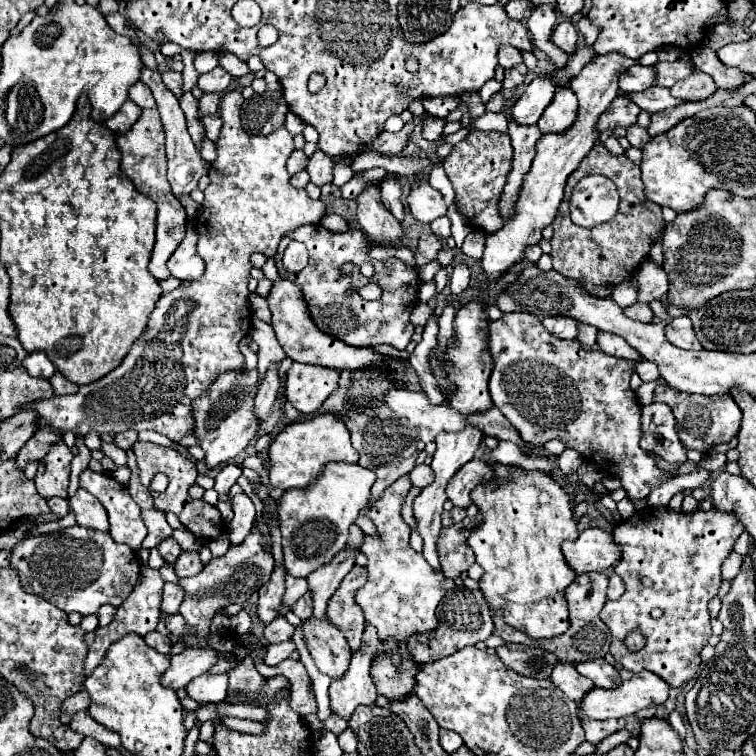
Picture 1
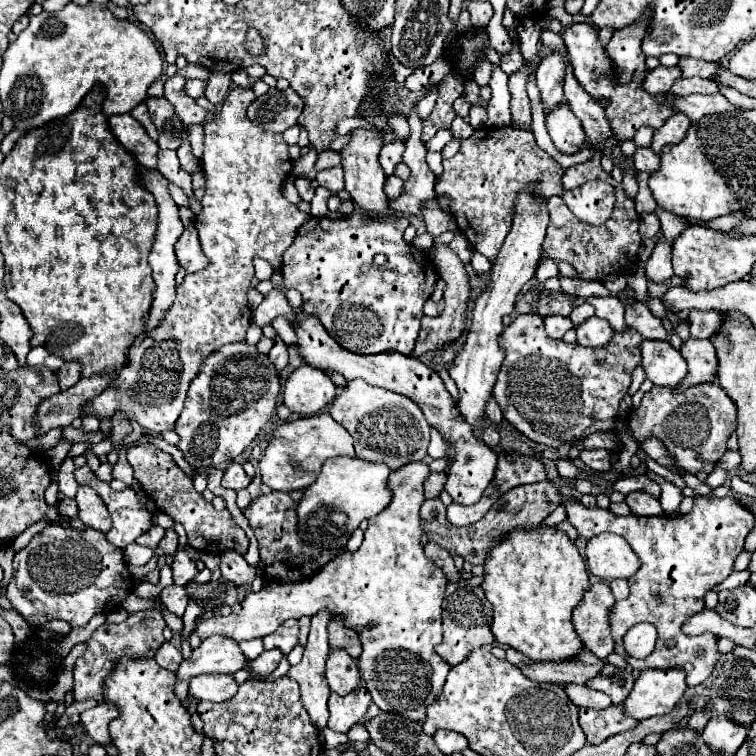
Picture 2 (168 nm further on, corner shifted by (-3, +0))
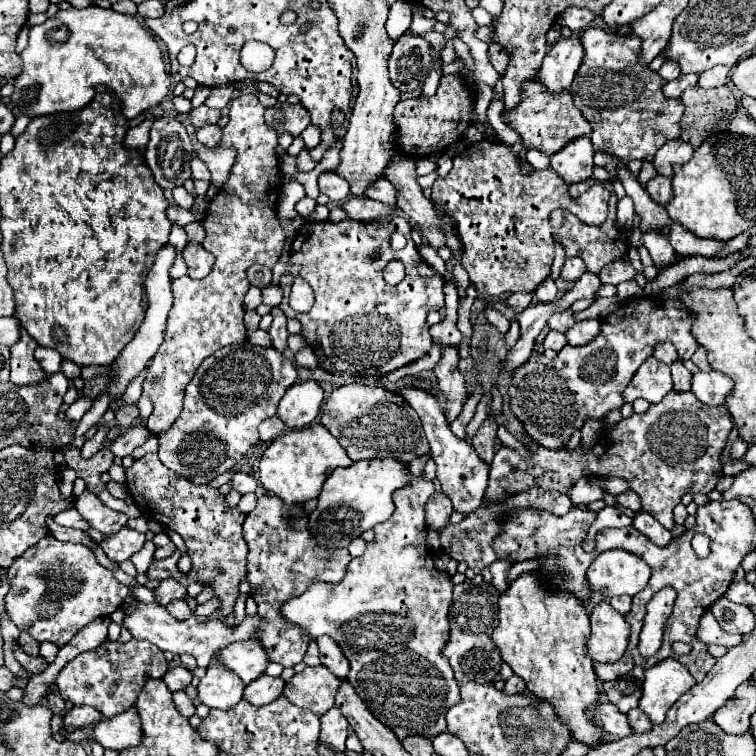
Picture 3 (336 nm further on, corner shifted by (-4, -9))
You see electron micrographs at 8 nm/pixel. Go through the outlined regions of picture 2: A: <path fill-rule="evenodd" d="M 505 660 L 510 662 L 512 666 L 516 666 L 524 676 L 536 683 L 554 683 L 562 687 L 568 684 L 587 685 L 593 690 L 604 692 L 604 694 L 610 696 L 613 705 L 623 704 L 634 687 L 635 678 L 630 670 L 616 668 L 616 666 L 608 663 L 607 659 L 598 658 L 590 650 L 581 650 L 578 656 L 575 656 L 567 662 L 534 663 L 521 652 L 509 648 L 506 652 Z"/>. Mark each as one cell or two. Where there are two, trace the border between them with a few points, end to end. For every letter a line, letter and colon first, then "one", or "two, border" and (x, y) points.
A: two, border (607, 662), (597, 674), (587, 684)

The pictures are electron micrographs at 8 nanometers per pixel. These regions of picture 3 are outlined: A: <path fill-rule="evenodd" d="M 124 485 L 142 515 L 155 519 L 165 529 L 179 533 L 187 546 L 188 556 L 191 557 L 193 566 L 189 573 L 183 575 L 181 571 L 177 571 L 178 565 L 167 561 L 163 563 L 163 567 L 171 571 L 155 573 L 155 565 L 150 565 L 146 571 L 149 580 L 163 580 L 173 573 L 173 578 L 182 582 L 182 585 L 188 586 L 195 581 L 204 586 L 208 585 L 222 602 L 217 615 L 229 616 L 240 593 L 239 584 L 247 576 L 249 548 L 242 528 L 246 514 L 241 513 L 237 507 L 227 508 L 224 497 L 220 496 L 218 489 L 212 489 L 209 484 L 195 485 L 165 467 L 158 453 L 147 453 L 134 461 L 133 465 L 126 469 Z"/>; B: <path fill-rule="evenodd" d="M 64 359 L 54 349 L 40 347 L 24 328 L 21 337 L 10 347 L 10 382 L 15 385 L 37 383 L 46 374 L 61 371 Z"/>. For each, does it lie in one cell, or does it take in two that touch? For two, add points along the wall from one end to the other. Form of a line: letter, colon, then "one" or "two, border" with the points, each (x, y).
A: one
B: two, border (38, 346), (33, 351), (33, 356), (45, 374)

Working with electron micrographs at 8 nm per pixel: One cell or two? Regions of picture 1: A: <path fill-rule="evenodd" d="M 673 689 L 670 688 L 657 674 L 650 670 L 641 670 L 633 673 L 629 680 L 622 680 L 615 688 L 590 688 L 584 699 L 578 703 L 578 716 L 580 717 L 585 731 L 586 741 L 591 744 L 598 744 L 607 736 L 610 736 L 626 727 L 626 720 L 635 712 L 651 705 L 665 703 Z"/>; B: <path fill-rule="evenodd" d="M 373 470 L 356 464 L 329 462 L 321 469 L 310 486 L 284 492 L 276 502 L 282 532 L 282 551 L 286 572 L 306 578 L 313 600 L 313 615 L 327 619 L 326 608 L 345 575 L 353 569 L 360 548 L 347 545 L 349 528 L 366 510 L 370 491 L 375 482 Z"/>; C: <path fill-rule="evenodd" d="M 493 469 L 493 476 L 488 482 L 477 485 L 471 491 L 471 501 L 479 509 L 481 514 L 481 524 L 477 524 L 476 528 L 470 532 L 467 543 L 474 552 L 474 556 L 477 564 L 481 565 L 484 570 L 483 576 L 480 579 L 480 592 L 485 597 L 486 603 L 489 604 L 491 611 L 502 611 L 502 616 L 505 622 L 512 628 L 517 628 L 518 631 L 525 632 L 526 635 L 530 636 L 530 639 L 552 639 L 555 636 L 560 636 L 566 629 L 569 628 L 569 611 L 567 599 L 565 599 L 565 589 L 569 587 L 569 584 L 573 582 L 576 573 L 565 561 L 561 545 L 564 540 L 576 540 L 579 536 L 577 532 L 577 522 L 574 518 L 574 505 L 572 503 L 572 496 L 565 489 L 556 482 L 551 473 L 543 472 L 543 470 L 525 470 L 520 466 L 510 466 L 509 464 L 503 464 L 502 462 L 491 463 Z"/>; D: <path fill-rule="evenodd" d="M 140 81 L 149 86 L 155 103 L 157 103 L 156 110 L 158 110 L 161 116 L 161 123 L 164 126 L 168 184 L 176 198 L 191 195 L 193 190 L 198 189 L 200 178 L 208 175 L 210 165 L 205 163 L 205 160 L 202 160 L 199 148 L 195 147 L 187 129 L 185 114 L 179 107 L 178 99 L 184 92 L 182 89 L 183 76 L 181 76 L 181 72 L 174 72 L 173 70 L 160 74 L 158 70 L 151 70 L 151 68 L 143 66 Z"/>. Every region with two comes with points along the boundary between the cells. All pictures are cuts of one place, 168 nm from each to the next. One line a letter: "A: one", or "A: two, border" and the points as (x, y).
A: two, border (624, 719), (607, 718), (599, 720), (583, 718), (581, 720)
B: two, border (346, 544), (327, 563), (317, 567), (306, 578)
C: one
D: two, border (162, 74), (161, 78), (164, 85), (177, 99)

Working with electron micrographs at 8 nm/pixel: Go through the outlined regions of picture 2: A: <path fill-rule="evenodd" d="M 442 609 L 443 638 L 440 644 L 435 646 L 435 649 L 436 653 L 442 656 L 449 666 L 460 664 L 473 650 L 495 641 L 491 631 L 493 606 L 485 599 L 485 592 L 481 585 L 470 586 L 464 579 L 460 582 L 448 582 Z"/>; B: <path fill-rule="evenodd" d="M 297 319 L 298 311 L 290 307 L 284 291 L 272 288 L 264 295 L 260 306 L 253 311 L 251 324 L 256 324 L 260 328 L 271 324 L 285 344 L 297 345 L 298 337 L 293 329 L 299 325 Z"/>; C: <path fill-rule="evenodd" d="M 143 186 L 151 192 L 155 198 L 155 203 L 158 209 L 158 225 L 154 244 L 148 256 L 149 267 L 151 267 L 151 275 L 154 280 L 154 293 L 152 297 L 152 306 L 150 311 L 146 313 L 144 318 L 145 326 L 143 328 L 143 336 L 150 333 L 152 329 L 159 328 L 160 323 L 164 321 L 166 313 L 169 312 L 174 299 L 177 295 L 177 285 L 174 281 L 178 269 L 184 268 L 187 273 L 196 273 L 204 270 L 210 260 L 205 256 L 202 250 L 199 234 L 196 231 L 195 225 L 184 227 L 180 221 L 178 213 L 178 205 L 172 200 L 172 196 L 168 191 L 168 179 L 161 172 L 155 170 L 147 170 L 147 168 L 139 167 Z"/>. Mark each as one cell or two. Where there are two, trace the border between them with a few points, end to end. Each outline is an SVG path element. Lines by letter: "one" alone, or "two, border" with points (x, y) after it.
A: one
B: two, border (271, 323), (277, 316), (282, 316), (292, 328)
C: two, border (185, 227), (174, 244), (174, 252), (180, 266)

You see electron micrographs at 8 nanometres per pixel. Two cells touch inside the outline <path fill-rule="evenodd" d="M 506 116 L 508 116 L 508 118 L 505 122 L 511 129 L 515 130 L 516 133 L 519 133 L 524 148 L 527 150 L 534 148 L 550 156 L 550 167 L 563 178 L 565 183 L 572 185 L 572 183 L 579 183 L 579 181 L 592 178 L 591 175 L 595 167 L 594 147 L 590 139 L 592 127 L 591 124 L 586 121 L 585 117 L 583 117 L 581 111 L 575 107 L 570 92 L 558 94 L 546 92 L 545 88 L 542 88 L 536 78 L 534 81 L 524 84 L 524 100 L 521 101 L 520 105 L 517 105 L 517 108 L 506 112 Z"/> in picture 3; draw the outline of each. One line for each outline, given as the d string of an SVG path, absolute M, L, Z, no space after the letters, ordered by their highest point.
M537 78L534 81L524 84L524 100L521 101L520 105L517 105L517 108L506 112L506 116L508 118L505 122L516 133L519 133L524 148L527 150L530 148L540 150L547 156L551 156L557 150L561 150L562 147L568 145L569 141L574 140L576 137L591 136L592 132L591 124L586 121L581 111L575 107L570 92L558 94L546 92L545 88L542 88L541 84L539 84Z
M590 136L576 137L561 150L553 153L550 159L550 167L568 185L592 178L595 167L593 142Z

